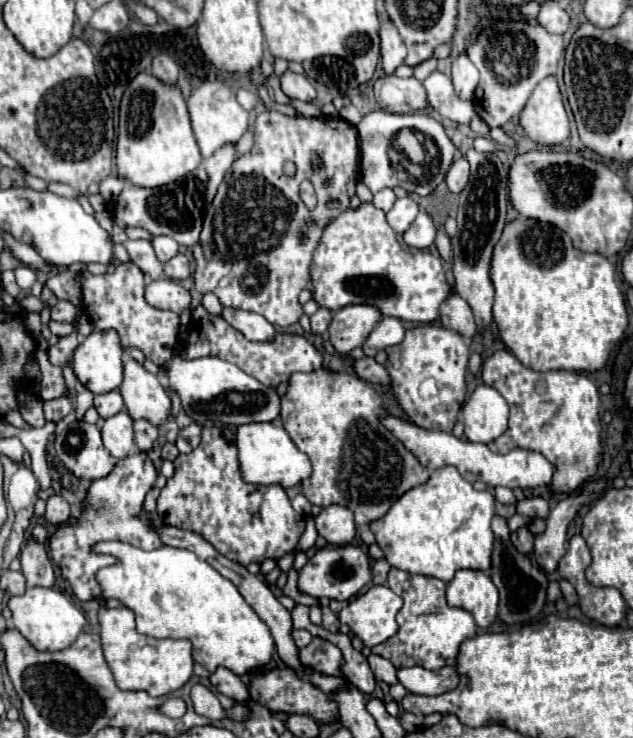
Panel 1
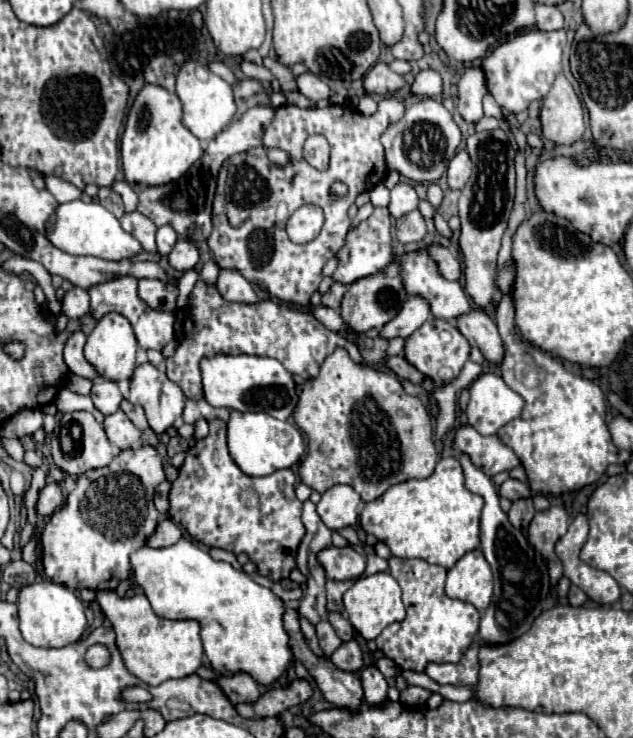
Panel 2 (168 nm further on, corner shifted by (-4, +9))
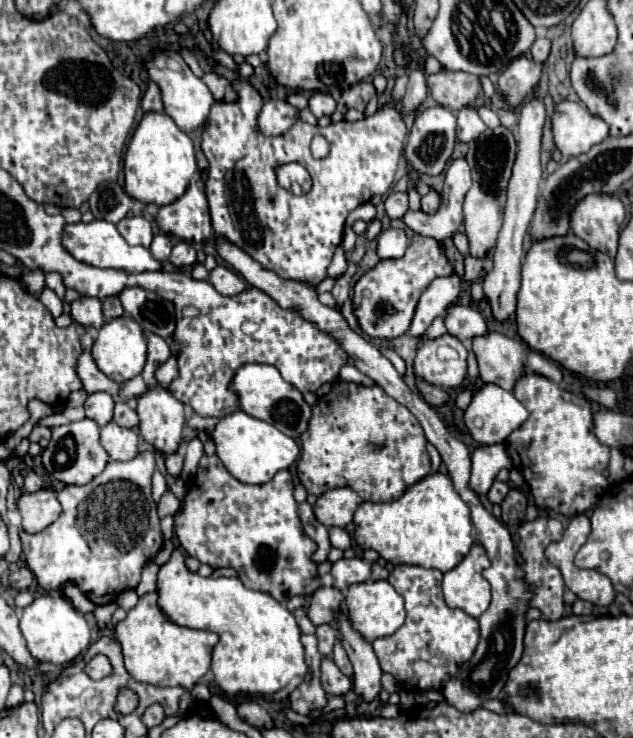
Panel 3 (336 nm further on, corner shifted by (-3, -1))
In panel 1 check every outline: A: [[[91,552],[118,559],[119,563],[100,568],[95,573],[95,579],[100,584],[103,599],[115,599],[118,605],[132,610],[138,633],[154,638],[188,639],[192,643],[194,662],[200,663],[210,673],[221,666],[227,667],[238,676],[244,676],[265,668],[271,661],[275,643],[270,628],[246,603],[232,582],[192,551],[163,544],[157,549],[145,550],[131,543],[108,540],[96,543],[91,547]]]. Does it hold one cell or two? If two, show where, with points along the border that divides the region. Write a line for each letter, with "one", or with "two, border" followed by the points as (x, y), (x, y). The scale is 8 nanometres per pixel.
A: one

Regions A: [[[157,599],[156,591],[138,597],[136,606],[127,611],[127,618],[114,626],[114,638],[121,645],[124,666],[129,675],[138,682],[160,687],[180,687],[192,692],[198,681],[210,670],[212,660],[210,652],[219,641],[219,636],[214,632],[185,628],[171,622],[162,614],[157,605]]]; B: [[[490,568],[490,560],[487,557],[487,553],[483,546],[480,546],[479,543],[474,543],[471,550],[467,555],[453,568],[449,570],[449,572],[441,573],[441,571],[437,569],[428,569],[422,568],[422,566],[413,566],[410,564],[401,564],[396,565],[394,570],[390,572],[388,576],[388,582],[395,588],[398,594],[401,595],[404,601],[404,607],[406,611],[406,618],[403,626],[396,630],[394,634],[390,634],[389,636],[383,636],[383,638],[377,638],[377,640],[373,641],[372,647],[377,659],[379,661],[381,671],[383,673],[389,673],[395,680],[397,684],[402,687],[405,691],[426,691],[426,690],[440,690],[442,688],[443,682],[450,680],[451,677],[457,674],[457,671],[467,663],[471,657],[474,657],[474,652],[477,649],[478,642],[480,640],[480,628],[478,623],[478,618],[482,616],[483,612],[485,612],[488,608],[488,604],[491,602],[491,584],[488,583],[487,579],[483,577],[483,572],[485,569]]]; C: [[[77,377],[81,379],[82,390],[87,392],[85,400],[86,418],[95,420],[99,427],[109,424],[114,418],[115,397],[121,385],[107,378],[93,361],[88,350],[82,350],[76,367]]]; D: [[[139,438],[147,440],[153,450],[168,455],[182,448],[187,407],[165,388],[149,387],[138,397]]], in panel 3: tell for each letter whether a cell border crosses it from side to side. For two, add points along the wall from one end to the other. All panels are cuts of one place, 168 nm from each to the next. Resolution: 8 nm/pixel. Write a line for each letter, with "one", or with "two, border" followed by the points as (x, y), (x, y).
A: one
B: two, border (444, 573), (441, 581), (444, 601), (451, 607), (462, 609), (477, 619)
C: two, border (88, 395), (94, 391), (106, 391), (114, 397)
D: one

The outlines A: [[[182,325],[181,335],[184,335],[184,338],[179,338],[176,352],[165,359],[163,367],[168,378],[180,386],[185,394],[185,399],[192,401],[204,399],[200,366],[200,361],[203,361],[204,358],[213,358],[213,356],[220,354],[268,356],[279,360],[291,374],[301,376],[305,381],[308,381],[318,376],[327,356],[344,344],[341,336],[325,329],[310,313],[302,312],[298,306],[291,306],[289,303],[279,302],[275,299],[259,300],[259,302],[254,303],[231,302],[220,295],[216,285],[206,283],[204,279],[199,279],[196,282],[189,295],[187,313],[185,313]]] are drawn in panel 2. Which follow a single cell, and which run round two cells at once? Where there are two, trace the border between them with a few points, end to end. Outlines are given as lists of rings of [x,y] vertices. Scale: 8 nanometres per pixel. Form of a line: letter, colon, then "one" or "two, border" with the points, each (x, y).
A: one

